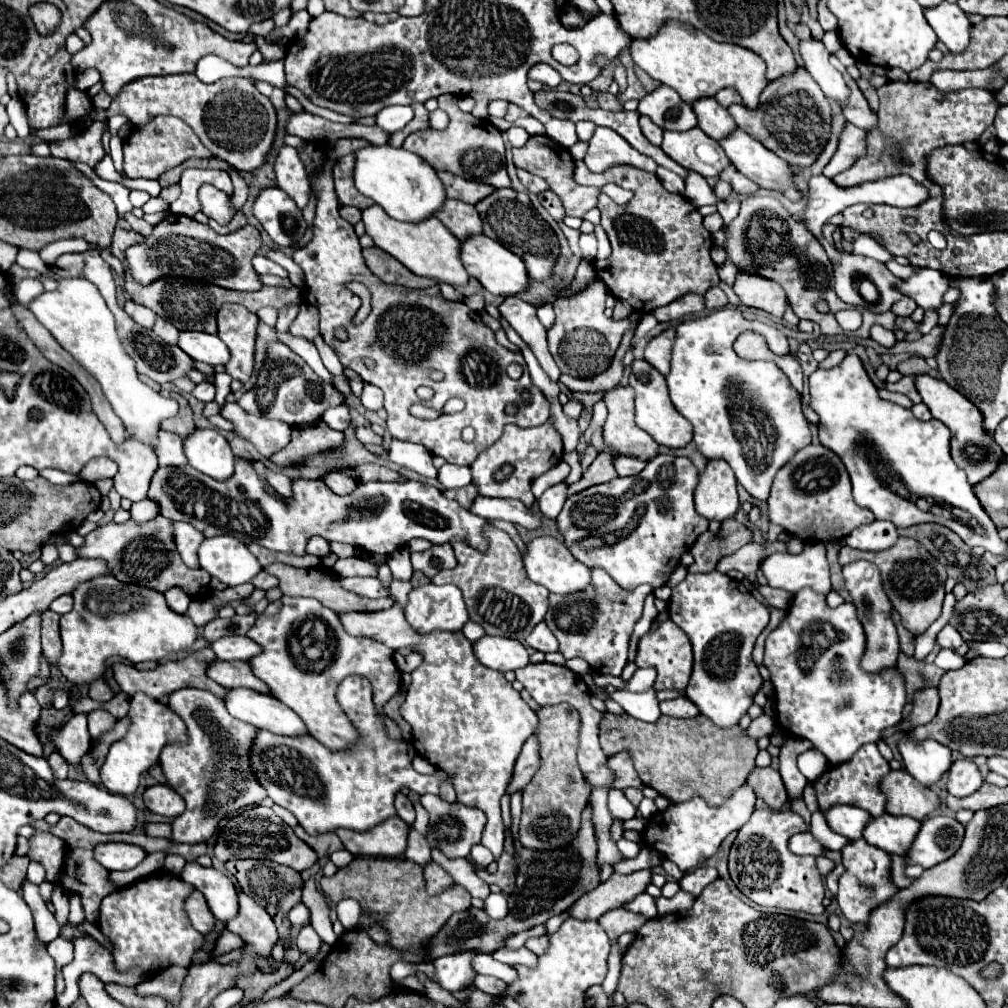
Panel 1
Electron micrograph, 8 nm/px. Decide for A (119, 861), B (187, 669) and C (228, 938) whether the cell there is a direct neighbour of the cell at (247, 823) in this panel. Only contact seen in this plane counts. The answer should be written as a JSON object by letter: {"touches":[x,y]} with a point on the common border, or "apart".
{"A":"apart","B":"apart","C":"apart"}

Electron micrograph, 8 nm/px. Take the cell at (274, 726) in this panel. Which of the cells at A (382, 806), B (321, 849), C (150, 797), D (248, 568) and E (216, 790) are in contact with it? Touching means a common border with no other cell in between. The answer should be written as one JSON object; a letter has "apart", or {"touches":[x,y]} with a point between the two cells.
{"A":{"touches":[282,734]},"B":"apart","C":"apart","D":"apart","E":{"touches":[238,718]}}

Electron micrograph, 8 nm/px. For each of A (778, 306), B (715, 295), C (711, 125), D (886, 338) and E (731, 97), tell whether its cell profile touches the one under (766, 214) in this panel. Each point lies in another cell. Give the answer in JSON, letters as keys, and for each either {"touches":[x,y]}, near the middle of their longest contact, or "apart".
{"A":{"touches":[769,278]},"B":"apart","C":"apart","D":{"touches":[879,324]},"E":"apart"}

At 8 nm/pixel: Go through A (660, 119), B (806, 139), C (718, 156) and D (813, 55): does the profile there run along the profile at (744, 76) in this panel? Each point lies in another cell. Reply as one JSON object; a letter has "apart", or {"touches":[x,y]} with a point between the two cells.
{"A":{"touches":[677,93]},"B":{"touches":[758,100]},"C":"apart","D":"apart"}

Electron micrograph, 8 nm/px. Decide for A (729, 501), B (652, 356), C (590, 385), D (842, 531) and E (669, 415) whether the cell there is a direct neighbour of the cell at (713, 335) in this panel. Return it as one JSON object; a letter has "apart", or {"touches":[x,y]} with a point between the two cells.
{"A":{"touches":[729,466]},"B":{"touches":[671,352]},"C":"apart","D":{"touches":[783,466]},"E":{"touches":[677,409]}}

